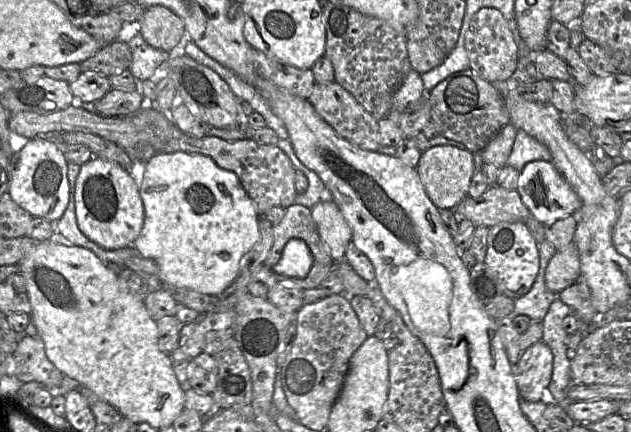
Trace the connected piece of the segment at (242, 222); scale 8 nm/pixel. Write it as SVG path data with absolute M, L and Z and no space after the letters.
M186 152L155 154L145 163L143 178L139 185L139 195L143 202L145 217L141 233L134 241L133 247L138 250L143 258L152 259L156 262L159 267L159 279L163 284L187 288L205 295L219 295L233 282L241 268L242 258L260 239L259 214L253 201L242 187L236 174L218 167L209 156Z

